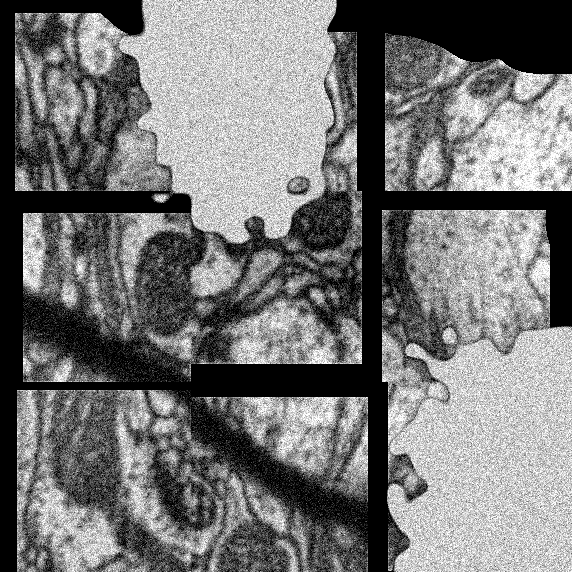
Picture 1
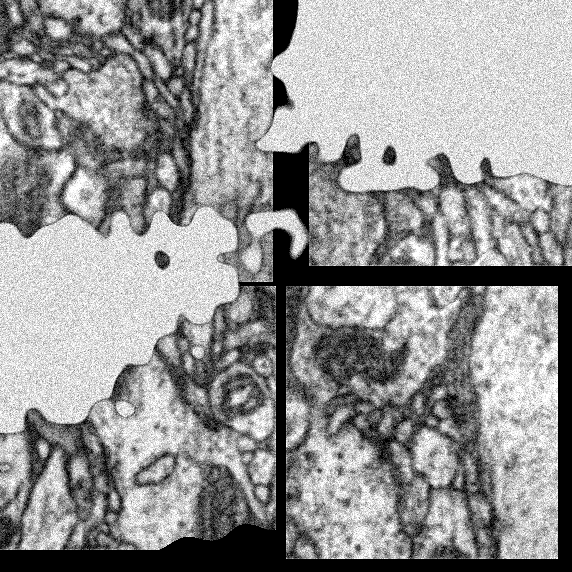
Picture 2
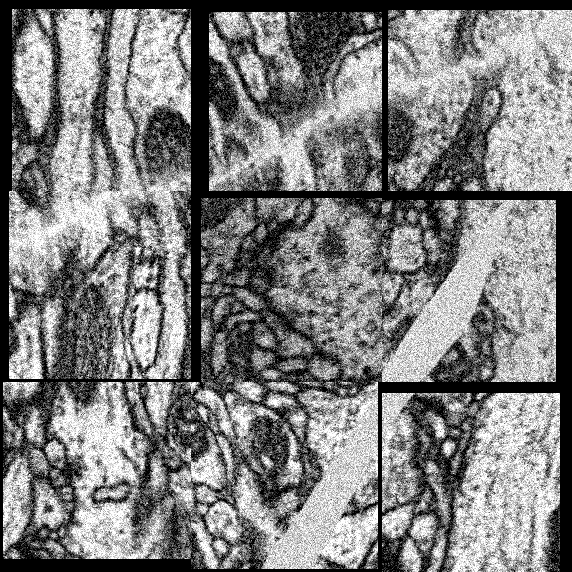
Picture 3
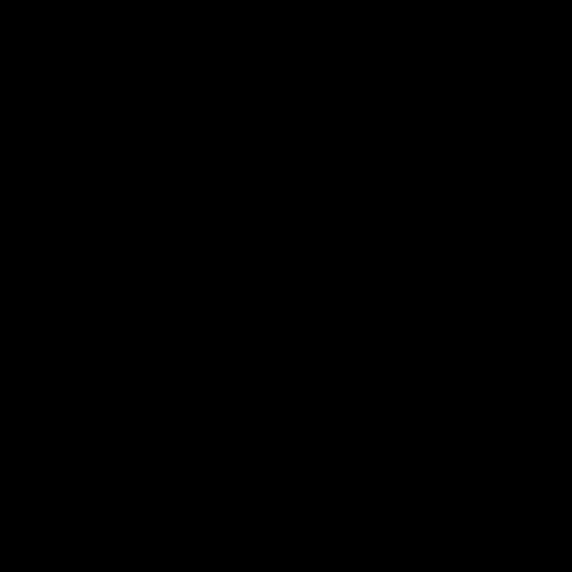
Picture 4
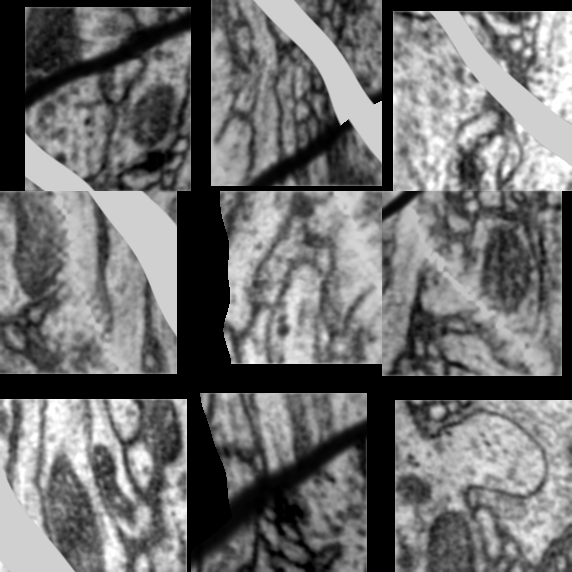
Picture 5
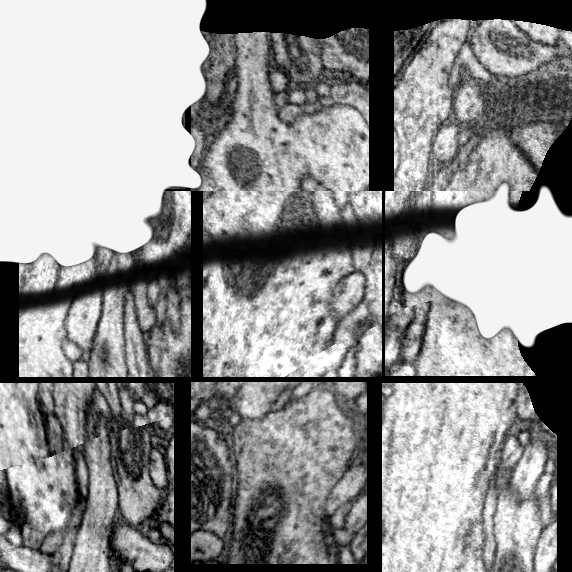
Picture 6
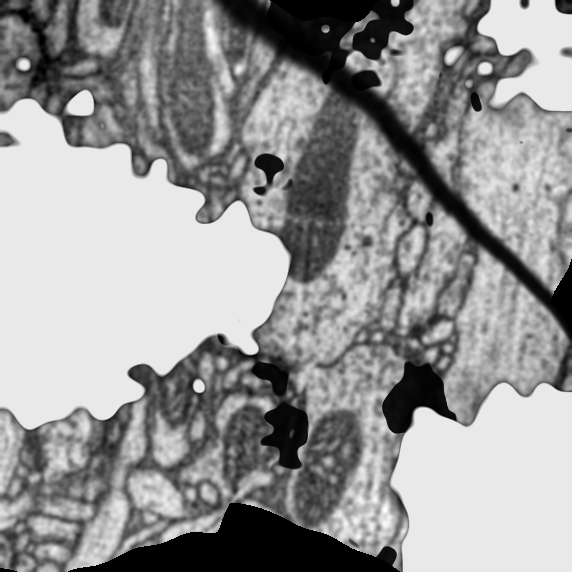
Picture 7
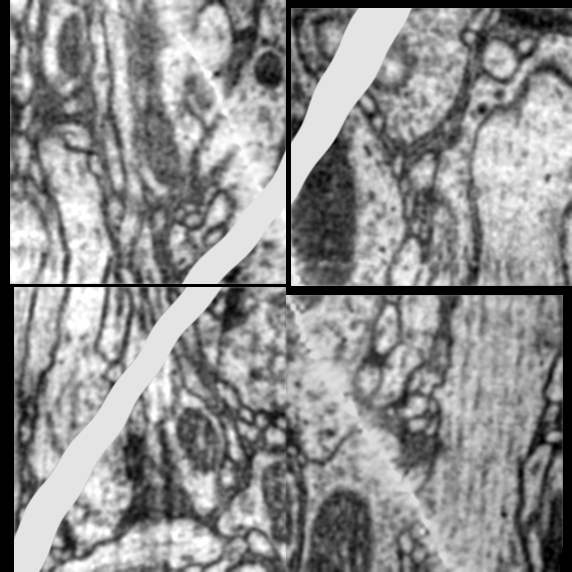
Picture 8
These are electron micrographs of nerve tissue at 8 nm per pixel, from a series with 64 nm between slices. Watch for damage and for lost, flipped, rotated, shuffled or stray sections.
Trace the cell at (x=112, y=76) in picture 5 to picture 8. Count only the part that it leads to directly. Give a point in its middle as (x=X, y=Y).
(x=387, y=329)

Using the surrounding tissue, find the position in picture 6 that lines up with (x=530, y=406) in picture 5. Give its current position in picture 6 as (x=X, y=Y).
(x=405, y=93)

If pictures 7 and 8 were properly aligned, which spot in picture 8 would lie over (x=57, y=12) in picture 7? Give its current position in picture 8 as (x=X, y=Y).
(x=20, y=60)

